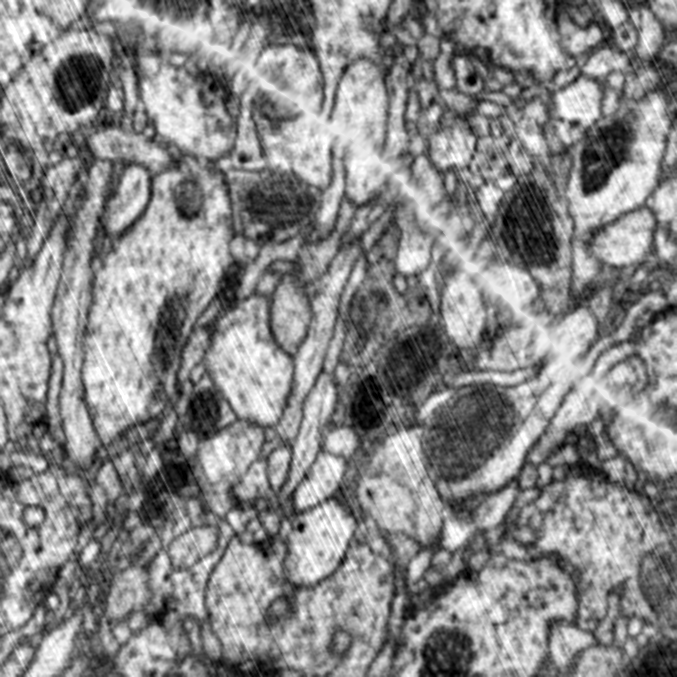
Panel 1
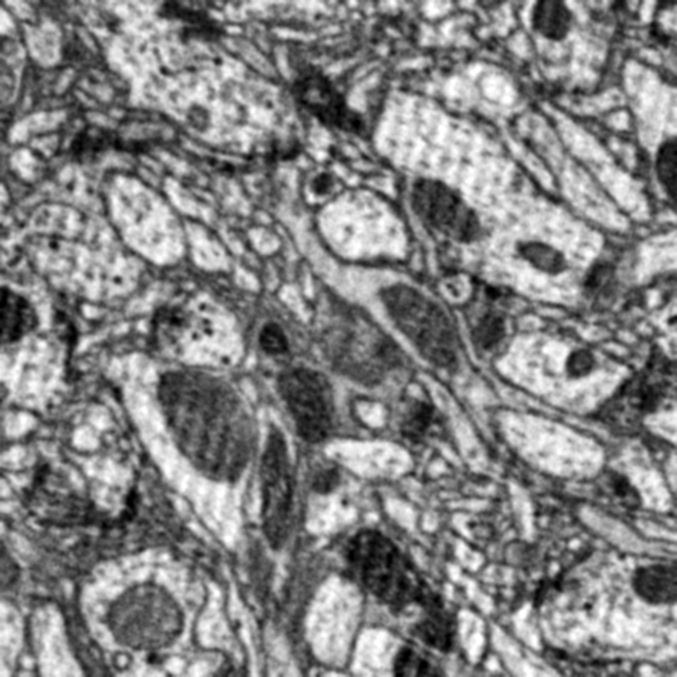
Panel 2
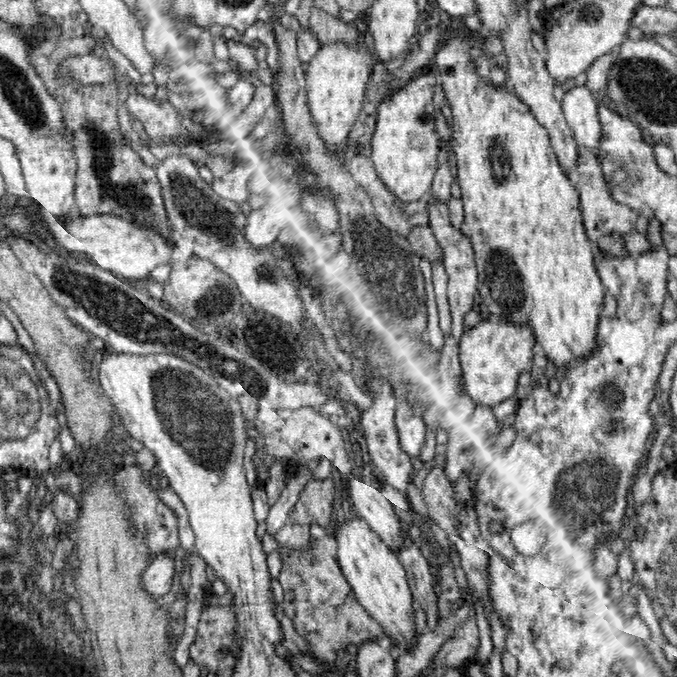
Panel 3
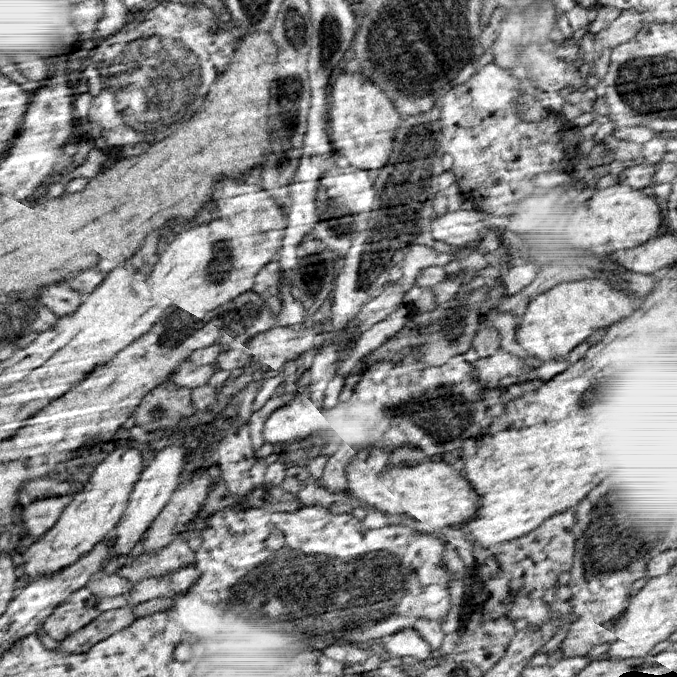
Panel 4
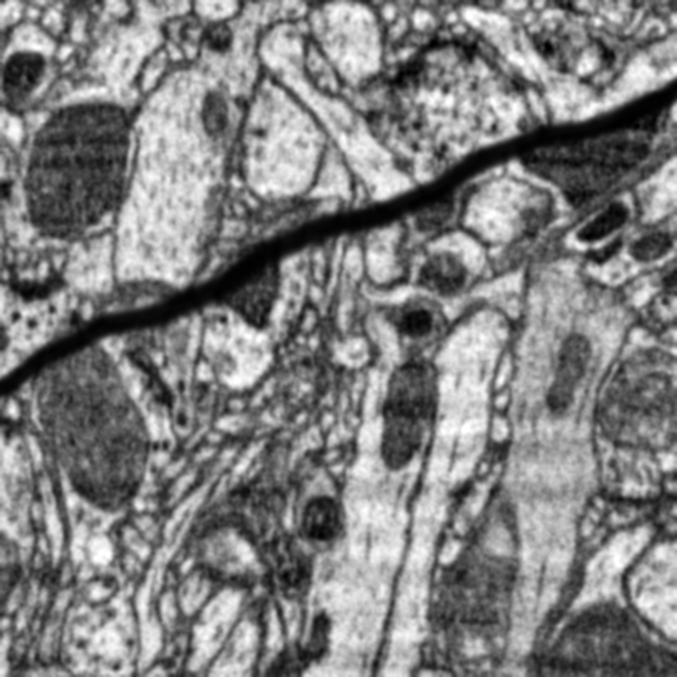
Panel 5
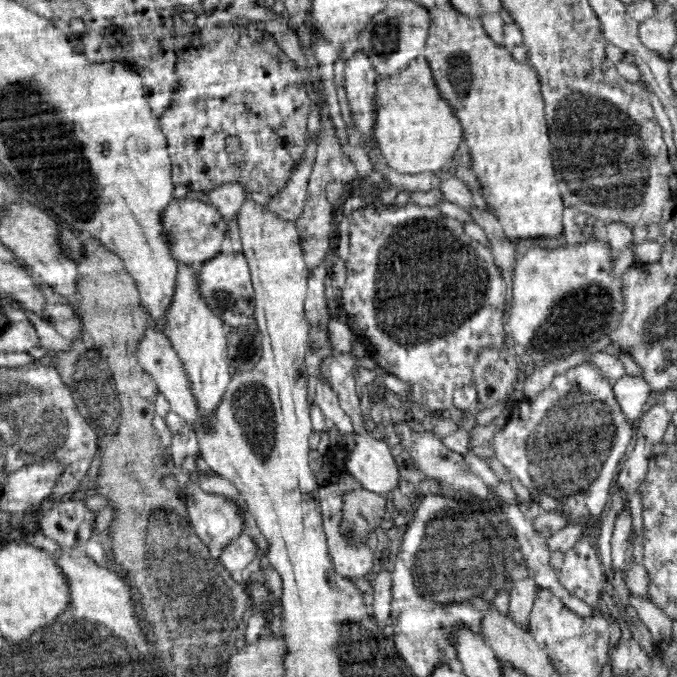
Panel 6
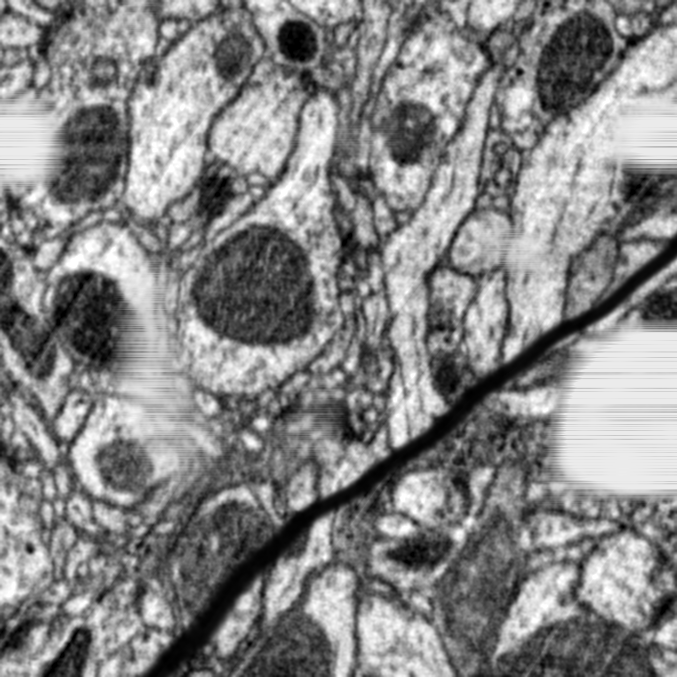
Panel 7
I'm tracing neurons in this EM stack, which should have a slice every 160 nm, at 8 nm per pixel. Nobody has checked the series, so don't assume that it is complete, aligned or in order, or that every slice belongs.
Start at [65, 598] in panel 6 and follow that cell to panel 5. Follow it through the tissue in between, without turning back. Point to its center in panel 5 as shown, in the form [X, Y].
[666, 588]

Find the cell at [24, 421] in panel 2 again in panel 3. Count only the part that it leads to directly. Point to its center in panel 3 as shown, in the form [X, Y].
[157, 578]

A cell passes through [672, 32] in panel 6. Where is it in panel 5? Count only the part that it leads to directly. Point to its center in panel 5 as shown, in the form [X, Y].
[29, 67]

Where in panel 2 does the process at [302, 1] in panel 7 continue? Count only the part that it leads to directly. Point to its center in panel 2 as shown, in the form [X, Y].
[556, 450]

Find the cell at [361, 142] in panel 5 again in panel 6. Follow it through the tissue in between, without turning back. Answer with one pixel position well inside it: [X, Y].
[399, 33]

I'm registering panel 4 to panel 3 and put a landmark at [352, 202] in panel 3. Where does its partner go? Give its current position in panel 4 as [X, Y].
[487, 285]

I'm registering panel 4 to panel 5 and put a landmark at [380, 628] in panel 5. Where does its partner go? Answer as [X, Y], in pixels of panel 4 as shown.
[34, 407]

